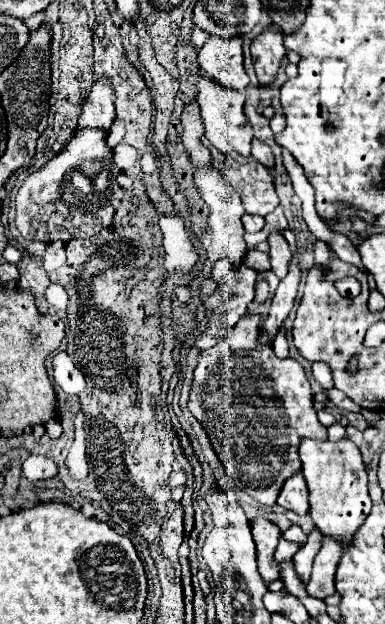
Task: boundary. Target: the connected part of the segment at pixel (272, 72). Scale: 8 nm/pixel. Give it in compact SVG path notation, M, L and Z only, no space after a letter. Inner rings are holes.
M276 27L266 29L258 39L252 41L250 49L252 49L252 61L254 61L258 85L262 87L274 85L280 69L280 61L286 55L280 31L276 31Z

